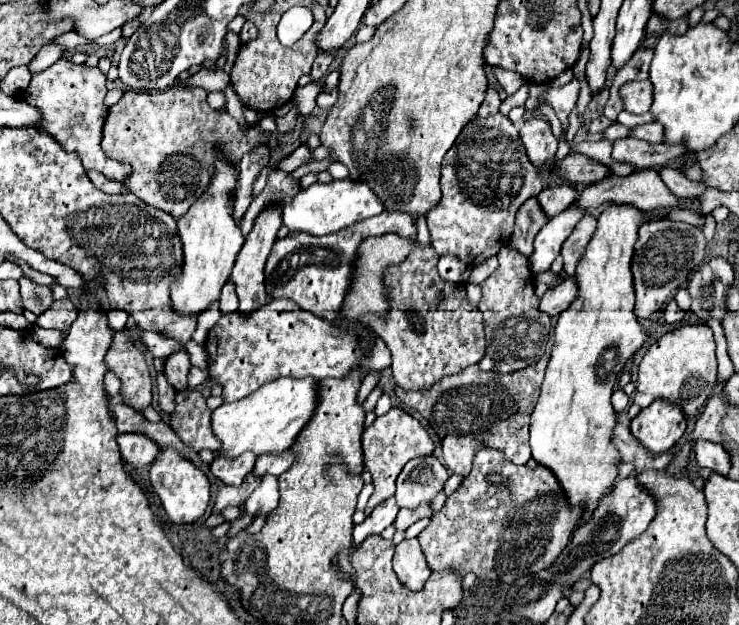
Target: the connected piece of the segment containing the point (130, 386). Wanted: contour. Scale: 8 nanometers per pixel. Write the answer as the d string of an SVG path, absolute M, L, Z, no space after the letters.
M117 333L113 337L111 349L105 355L105 363L111 373L121 381L123 403L135 411L143 411L151 405L151 375L143 353L127 333Z

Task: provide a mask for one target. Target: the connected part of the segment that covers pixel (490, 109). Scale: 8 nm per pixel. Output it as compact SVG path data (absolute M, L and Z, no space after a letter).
M489 87L489 91L487 91L487 97L485 97L485 101L481 103L479 115L481 115L481 117L487 117L487 115L493 115L493 113L497 113L497 111L499 111L499 105L501 105L501 99L499 99L497 91L495 91L493 87Z

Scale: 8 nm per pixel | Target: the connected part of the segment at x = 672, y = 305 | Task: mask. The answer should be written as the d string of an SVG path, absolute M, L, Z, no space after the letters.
M671 299L669 305L663 311L663 317L667 323L679 323L684 318L685 312L677 307L677 303Z

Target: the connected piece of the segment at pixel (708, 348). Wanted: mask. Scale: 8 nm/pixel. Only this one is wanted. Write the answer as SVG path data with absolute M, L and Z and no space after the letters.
M683 325L675 331L665 333L659 341L655 341L637 369L637 389L633 395L633 403L649 407L655 399L665 399L683 409L683 415L695 417L701 407L707 403L709 395L713 395L717 383L717 359L715 359L715 341L709 325Z

